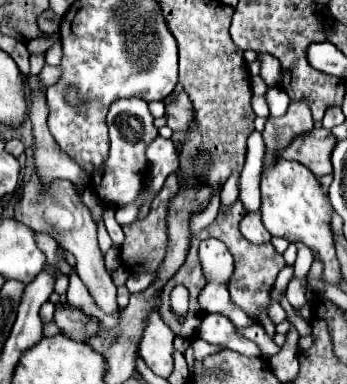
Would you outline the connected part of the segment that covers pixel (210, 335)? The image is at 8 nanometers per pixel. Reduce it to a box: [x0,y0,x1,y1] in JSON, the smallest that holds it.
[197,314,261,358]

